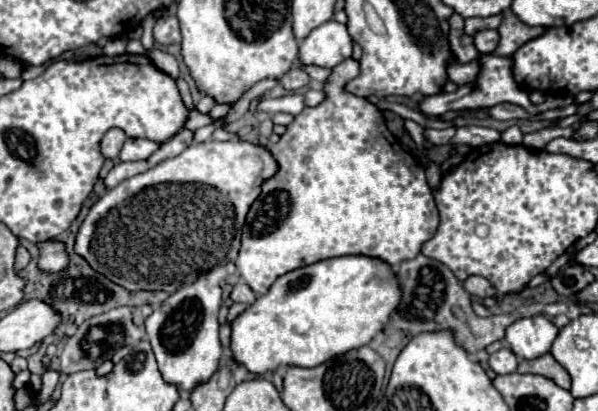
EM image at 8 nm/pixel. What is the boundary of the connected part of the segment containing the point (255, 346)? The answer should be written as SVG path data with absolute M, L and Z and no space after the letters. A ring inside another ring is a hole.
M361 255L325 259L281 275L265 295L257 297L251 307L237 315L237 319L231 323L229 349L233 353L233 361L247 367L247 371L255 375L265 375L281 365L317 367L335 355L367 345L389 321L389 315L399 305L399 299L399 283L387 263Z

